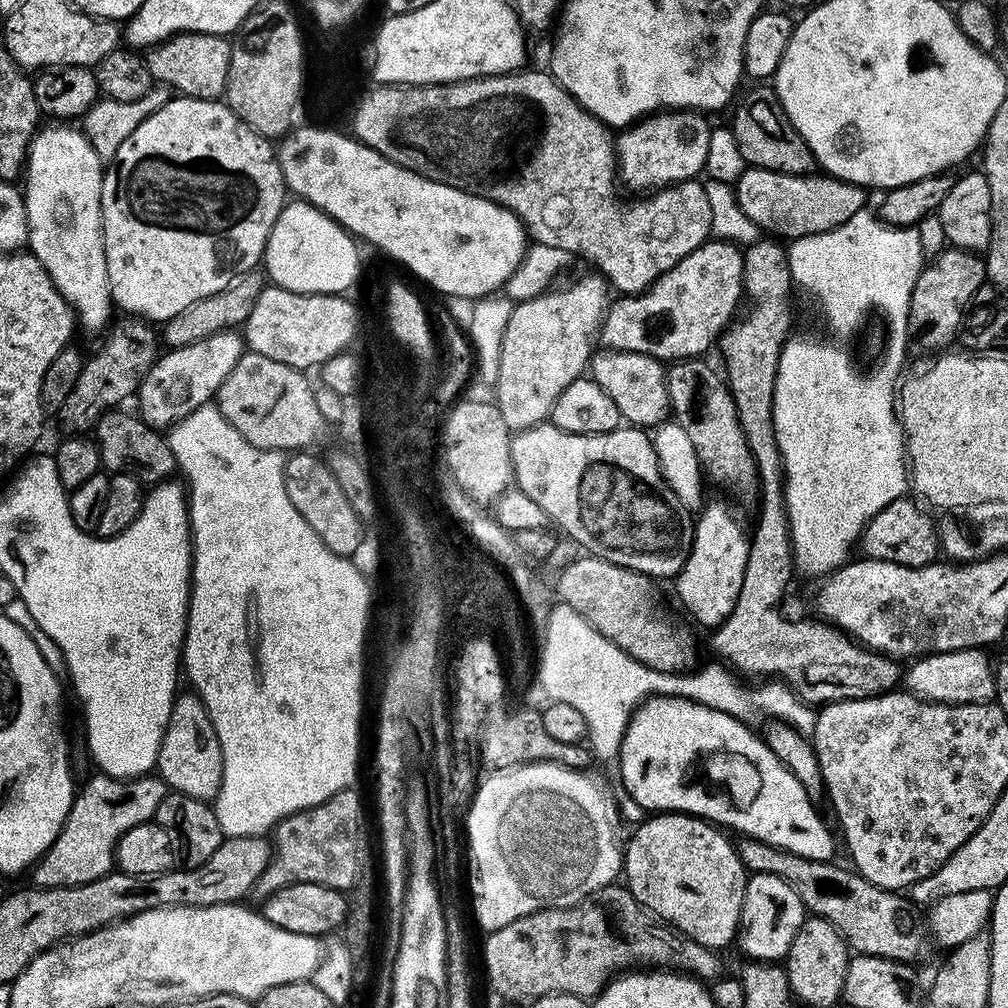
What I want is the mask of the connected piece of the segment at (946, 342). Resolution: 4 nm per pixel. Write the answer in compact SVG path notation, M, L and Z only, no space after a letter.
M946 248L933 257L933 260L921 269L918 282L911 292L908 330L913 343L926 352L933 351L932 353L951 347L959 328L961 331L970 300L980 286L985 285L986 279L984 259L977 253Z

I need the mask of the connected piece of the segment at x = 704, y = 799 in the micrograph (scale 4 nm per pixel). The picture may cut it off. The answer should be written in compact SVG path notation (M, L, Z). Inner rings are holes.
M653 696L645 700L636 709L631 722L628 724L622 745L622 755L618 760L620 772L624 775L625 790L632 795L634 803L641 804L644 808L652 808L648 810L653 813L683 812L690 816L699 816L700 819L707 820L717 826L723 826L725 829L733 828L734 831L741 832L739 834L741 837L757 840L774 848L781 848L790 854L798 854L802 858L832 860L834 856L832 854L832 836L828 833L823 818L816 813L817 805L808 799L806 790L802 790L802 782L798 782L798 778L794 778L794 774L790 774L790 770L786 770L786 766L771 752L763 739L757 733L755 736L748 727L749 725L745 721L736 719L728 712L719 712L713 708L708 708L704 704L695 704L693 700L683 700L681 696Z

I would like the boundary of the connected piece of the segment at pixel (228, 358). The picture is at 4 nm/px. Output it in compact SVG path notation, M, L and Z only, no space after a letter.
M236 330L210 334L210 338L194 342L194 346L182 346L165 351L139 384L139 415L157 430L171 429L172 425L186 419L190 413L215 397L222 382L226 382L230 370L234 370L245 351L243 335Z

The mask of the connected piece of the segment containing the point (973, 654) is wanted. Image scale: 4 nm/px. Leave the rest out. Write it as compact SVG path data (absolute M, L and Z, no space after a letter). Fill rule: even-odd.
M968 648L965 652L934 652L931 656L921 656L911 665L912 669L902 676L903 687L908 687L919 699L933 704L987 704L996 698L996 677L993 665L988 665L985 653L978 648Z

